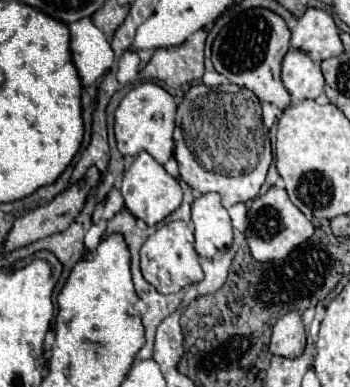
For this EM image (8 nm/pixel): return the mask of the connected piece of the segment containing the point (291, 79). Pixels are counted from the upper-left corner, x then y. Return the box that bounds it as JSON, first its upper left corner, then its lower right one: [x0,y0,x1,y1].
[282,50,324,100]

